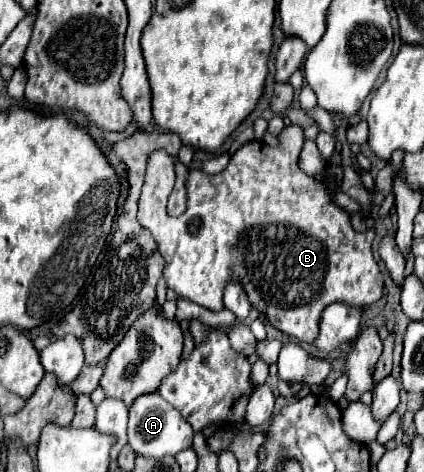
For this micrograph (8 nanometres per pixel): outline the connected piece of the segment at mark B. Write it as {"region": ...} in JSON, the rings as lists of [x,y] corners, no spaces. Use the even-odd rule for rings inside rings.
{"region":[[[287,126],[279,140],[281,144],[275,148],[265,146],[265,154],[261,142],[257,140],[243,144],[231,156],[227,168],[215,176],[191,170],[185,182],[187,210],[179,218],[171,218],[167,214],[167,196],[173,190],[175,180],[173,160],[163,150],[151,152],[151,158],[147,158],[149,174],[145,174],[137,218],[147,230],[151,230],[159,252],[165,258],[163,278],[167,288],[199,306],[221,310],[227,282],[239,282],[247,292],[251,306],[263,312],[271,326],[297,338],[301,344],[311,344],[319,334],[319,316],[329,304],[345,302],[369,308],[381,298],[383,276],[371,252],[375,232],[355,232],[349,214],[333,200],[335,188],[325,180],[307,176],[299,170],[299,130],[289,130]]]}

